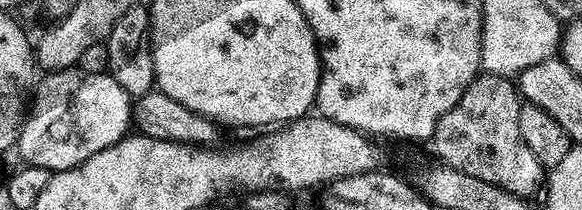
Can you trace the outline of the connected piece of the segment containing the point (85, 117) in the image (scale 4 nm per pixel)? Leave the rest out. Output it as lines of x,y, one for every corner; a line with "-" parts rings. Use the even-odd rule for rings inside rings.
73,67
48,71
43,76
30,101
32,114
23,118
18,129
22,162
53,171
73,169
129,132
133,98
107,72
85,73

